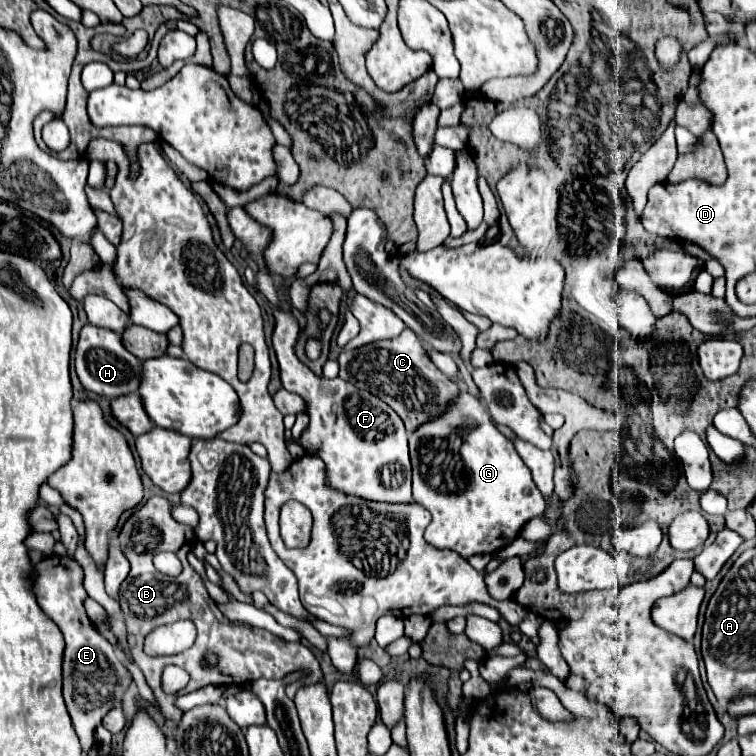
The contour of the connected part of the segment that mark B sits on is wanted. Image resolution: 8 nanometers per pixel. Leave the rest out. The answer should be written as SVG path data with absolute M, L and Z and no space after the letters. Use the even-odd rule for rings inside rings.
M151 497L147 499L147 503L135 511L125 525L119 531L119 545L121 551L125 553L125 557L131 563L131 571L129 577L125 579L121 593L119 593L119 601L121 601L121 609L123 609L123 619L127 625L127 643L129 643L129 651L133 655L133 661L139 665L139 669L143 671L149 687L153 689L161 713L171 719L171 721L181 721L181 709L175 705L177 695L167 695L161 689L161 673L165 665L177 665L183 667L189 675L191 681L189 685L179 691L179 693L191 693L197 691L201 687L207 685L245 685L247 681L265 677L265 679L283 679L287 673L291 673L293 669L309 669L308 677L304 677L297 683L287 687L287 697L295 697L297 689L302 684L310 685L320 683L324 680L323 671L319 661L315 659L315 655L303 647L301 643L289 643L279 639L277 635L265 631L265 629L257 629L253 625L241 623L241 621L229 621L215 605L215 601L209 597L203 579L199 577L199 573L189 565L187 561L187 551L191 551L191 547L187 547L187 543L193 541L193 531L187 525L177 523L171 517L169 511L169 501L163 497ZM161 551L175 551L183 563L183 571L177 577L169 577L169 575L161 575L155 565L153 565L153 557ZM179 619L189 619L197 625L197 641L193 643L193 647L189 647L187 651L179 653L179 655L171 655L171 657L149 657L143 653L143 639L149 631L153 631L159 625L171 625L177 623ZM207 651L215 651L219 655L219 663L211 669L205 669L201 665L201 659Z

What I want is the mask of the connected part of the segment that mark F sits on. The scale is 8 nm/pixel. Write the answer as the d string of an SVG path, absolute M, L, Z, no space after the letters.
M273 309L273 317L275 329L271 341L277 353L281 385L305 399L311 417L311 423L297 439L297 445L325 461L331 489L367 501L407 503L411 499L411 463L407 431L405 425L401 425L401 417L397 417L397 413L393 413L393 409L389 409L389 405L385 405L379 397L369 391L359 391L341 377L317 377L293 353L293 345L299 335L299 323L293 313Z

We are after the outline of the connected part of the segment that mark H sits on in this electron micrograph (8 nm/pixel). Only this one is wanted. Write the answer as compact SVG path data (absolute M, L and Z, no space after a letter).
M85 325L79 333L79 343L75 349L75 373L87 391L93 391L107 399L115 399L119 395L137 391L141 379L141 359L125 351L125 347L121 345L121 335L117 335L115 331Z

